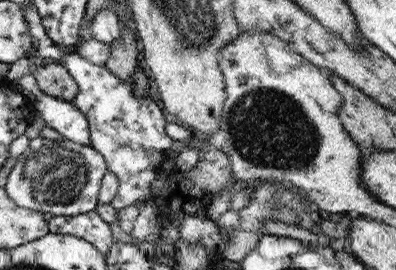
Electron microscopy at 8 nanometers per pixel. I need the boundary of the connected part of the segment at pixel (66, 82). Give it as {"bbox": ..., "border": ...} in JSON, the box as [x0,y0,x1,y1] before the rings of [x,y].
{"bbox":[32,61,79,102],"border":[[[58,61],[34,68],[32,74],[35,76],[39,89],[47,95],[56,96],[58,100],[71,102],[79,93],[77,81]]]}

